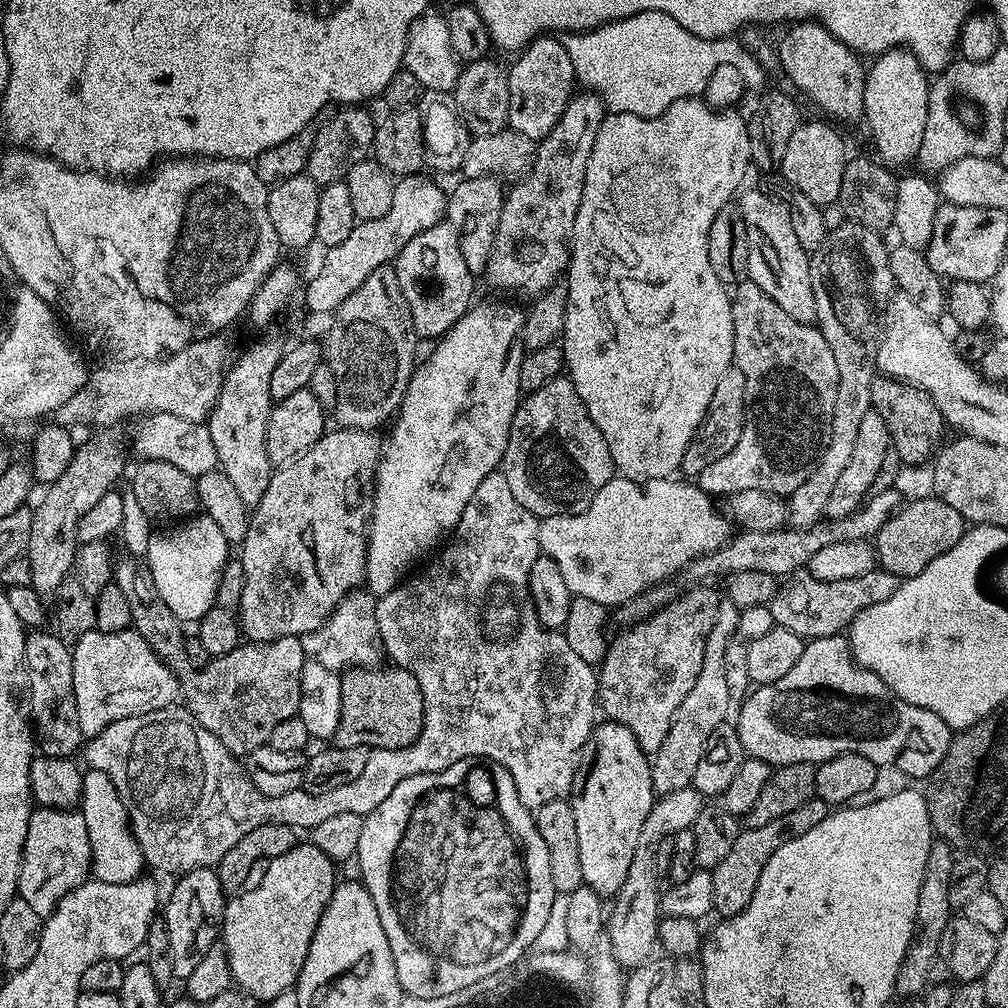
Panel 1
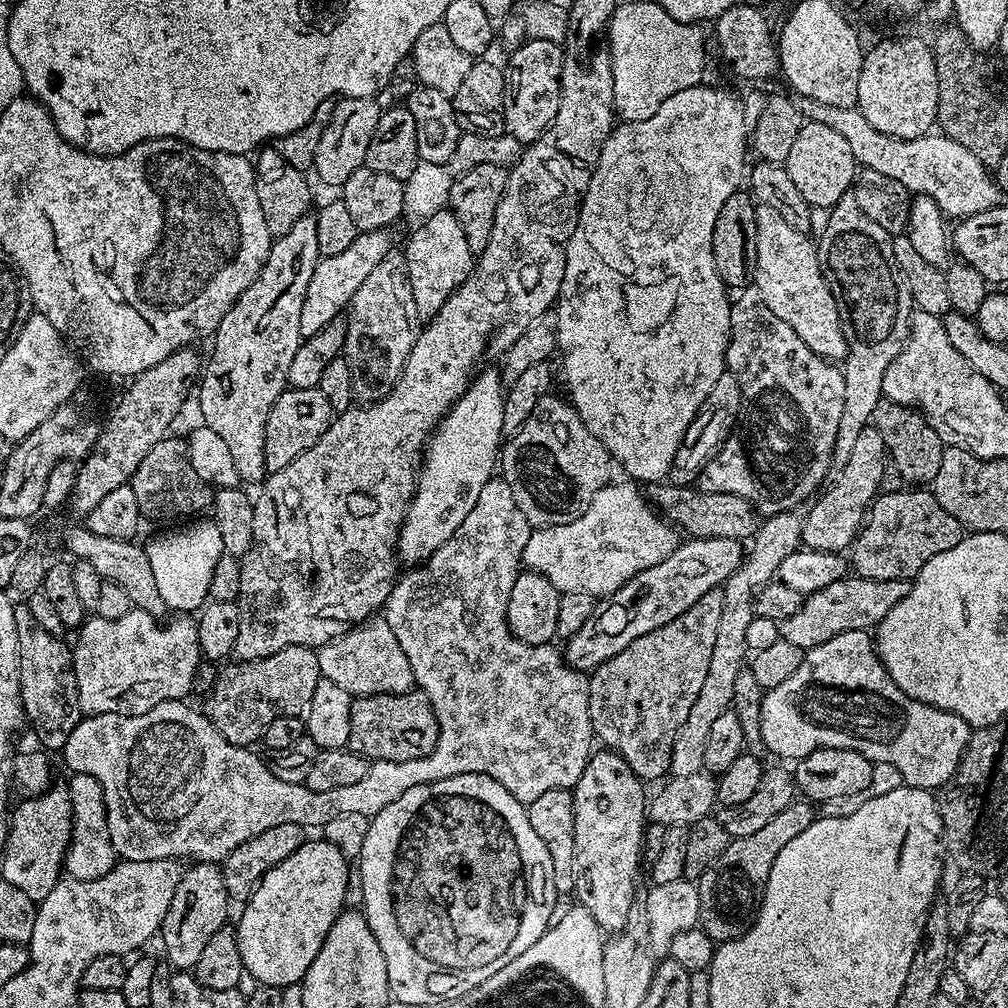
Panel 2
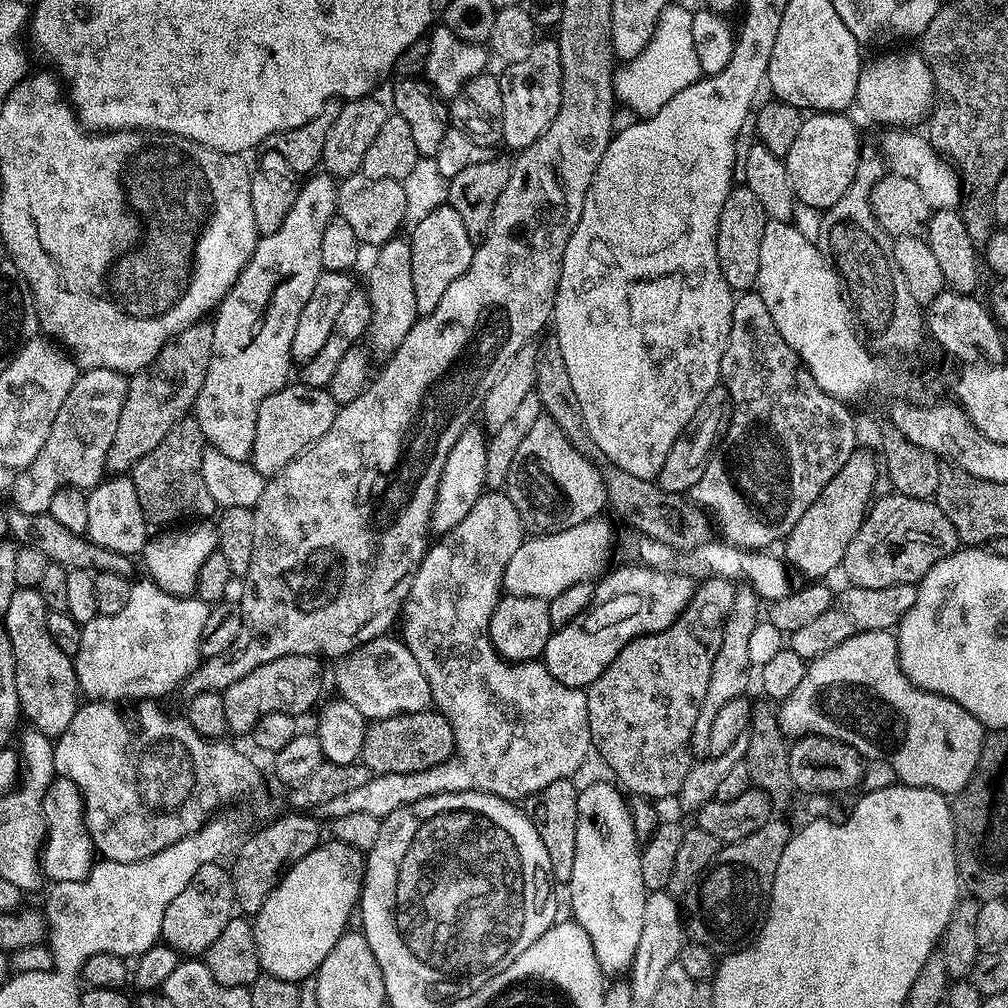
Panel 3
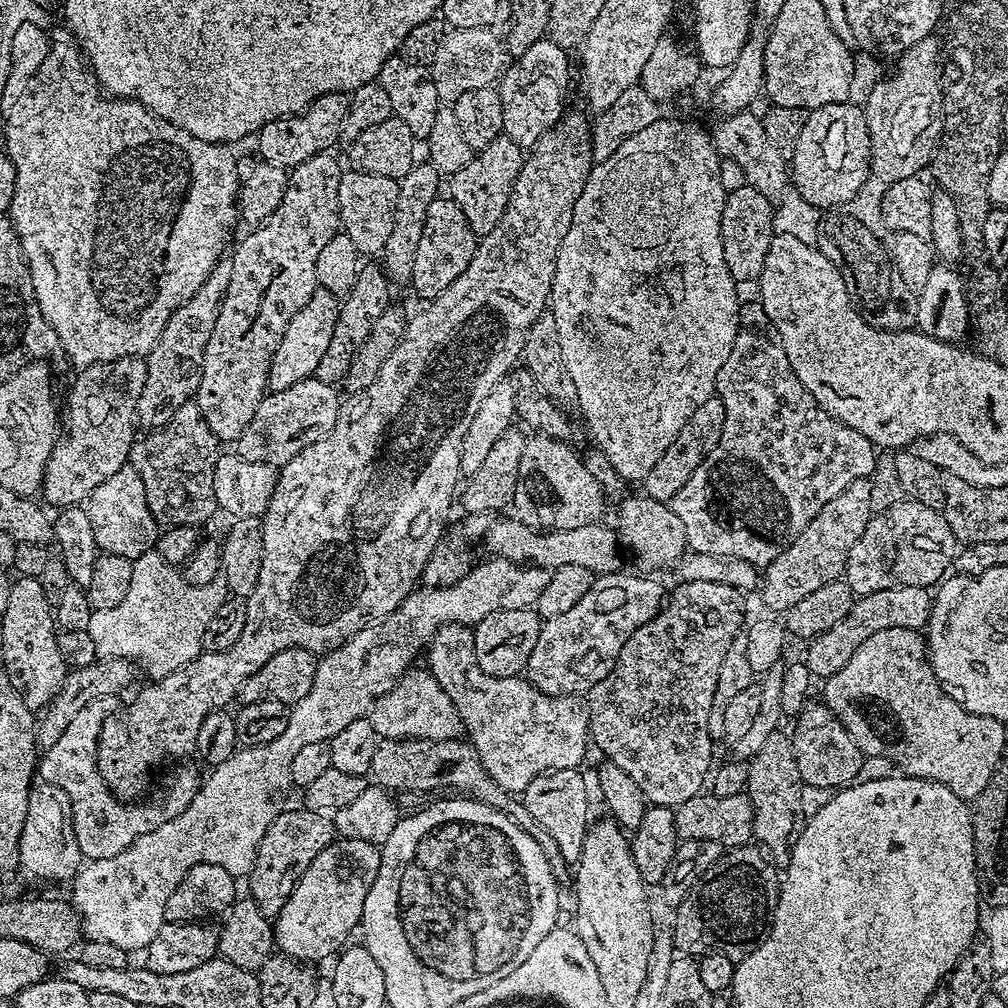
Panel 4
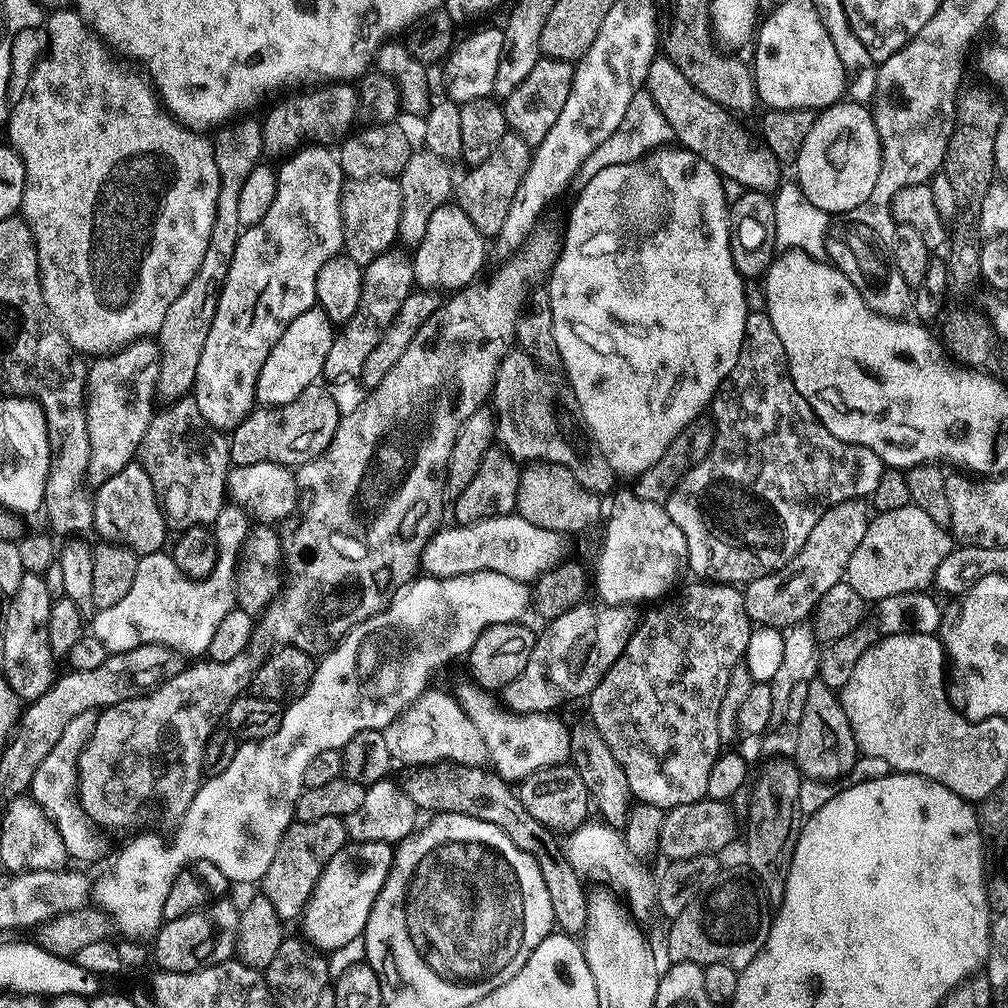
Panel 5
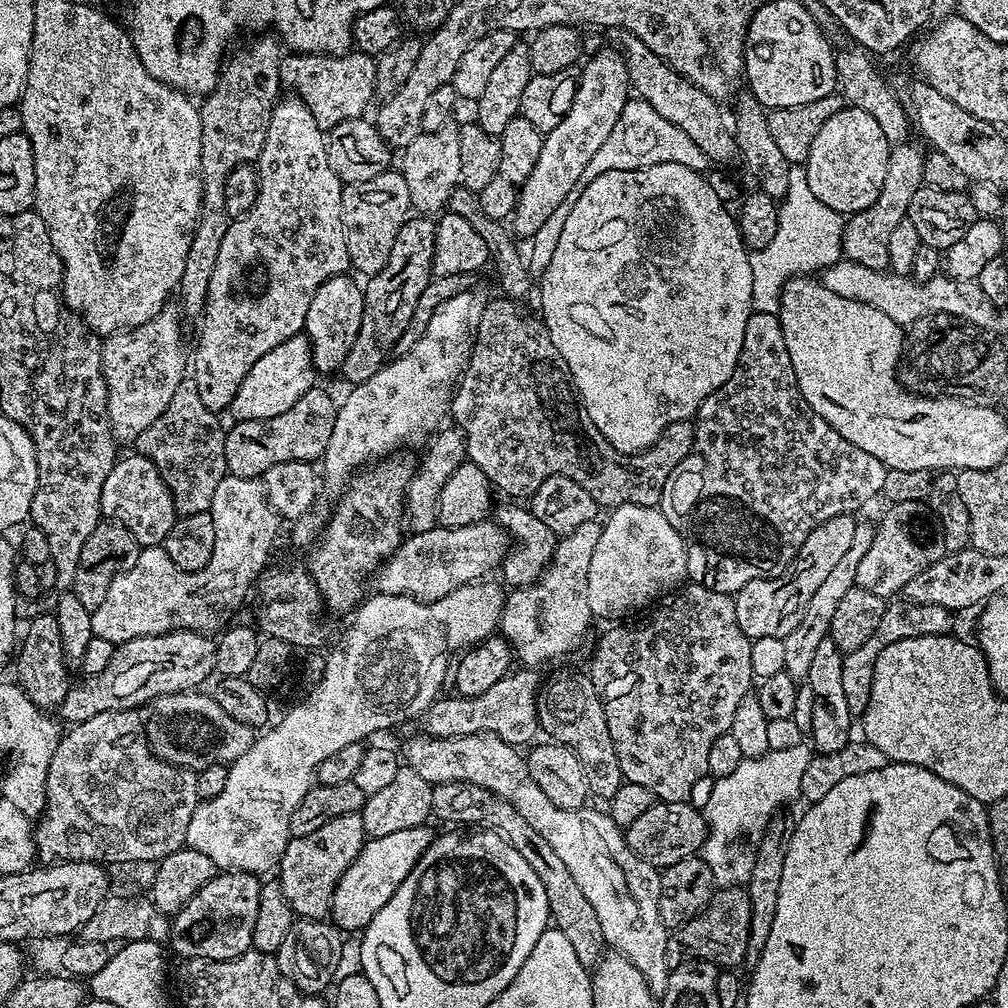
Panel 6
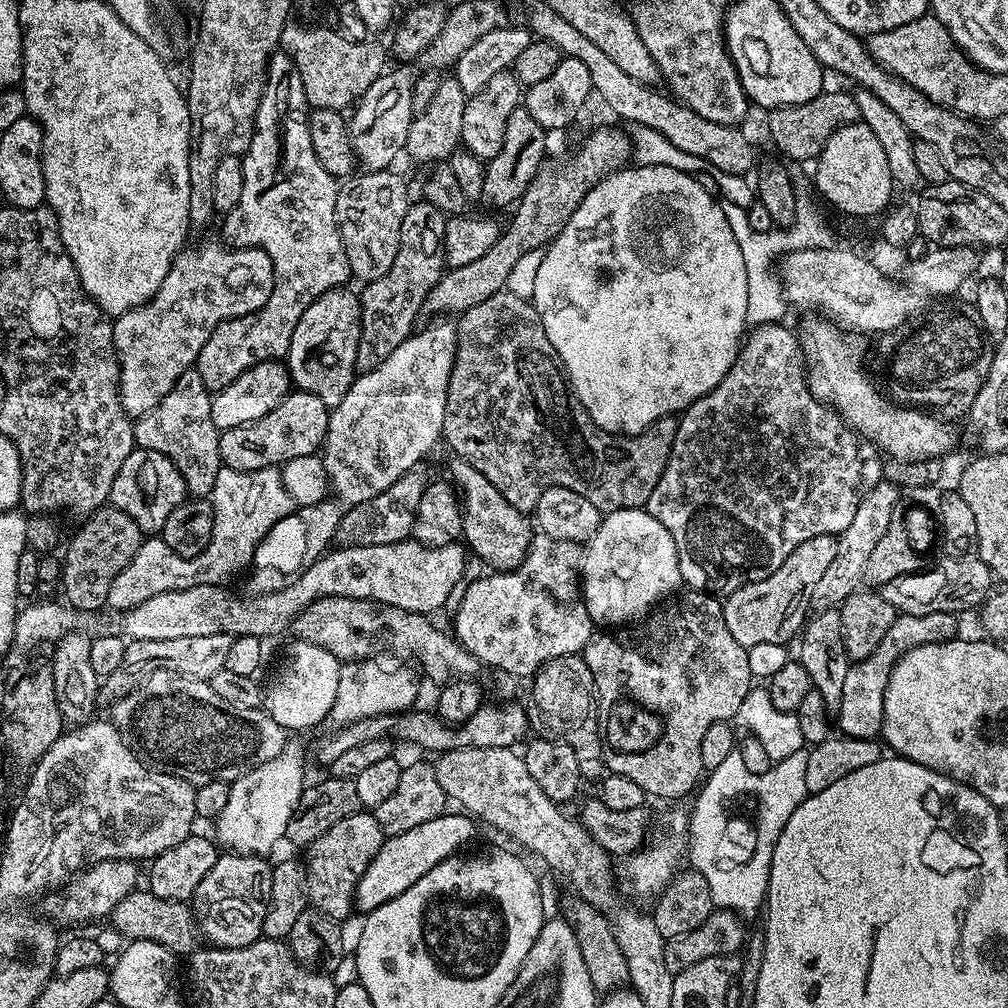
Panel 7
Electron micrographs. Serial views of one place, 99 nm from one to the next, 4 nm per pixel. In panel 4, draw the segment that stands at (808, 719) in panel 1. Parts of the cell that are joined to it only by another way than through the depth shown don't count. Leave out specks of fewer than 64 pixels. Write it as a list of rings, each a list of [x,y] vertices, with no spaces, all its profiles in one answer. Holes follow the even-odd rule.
[[[917,629],[878,630],[878,634],[866,638],[866,642],[862,642],[862,646],[858,646],[858,650],[850,654],[850,662],[846,662],[846,666],[842,666],[838,674],[827,677],[823,684],[824,707],[836,715],[838,722],[842,722],[846,734],[854,738],[865,756],[890,758],[890,762],[903,775],[938,782],[946,786],[946,790],[958,794],[958,798],[965,802],[975,801],[982,790],[986,790],[1006,750],[1005,725],[994,718],[967,712],[942,687],[928,661],[925,637]]]

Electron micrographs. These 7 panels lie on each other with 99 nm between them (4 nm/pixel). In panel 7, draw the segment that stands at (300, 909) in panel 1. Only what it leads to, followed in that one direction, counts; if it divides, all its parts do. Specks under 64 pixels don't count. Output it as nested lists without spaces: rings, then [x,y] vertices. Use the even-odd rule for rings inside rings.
[[[459,811],[451,812],[438,818],[430,818],[430,822],[422,822],[422,826],[414,826],[414,830],[406,830],[406,834],[385,839],[356,887],[354,904],[359,911],[361,908],[361,913],[373,912],[378,906],[398,898],[398,894],[402,894],[402,890],[410,890],[410,886],[414,886],[414,882],[418,882],[422,874],[434,870],[438,862],[457,855],[463,849],[460,848],[463,844],[471,842],[477,828],[473,817],[461,814]]]

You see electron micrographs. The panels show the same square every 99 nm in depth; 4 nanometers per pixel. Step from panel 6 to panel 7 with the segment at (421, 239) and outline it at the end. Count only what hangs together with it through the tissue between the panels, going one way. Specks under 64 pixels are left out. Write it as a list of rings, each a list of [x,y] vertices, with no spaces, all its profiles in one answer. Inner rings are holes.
[[[427,202],[409,203],[406,218],[402,218],[402,238],[398,242],[398,254],[394,254],[394,266],[382,274],[382,278],[367,281],[360,298],[360,341],[358,342],[357,373],[374,370],[416,328],[418,310],[422,302],[444,277],[444,235],[446,234],[445,209]]]

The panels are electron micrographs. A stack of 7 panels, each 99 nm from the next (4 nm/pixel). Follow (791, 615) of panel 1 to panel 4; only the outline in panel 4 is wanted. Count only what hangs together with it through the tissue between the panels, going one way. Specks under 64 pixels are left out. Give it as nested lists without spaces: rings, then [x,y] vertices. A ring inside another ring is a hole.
[[[890,586],[890,590],[878,590],[878,594],[866,594],[857,599],[853,603],[850,614],[846,614],[846,618],[842,618],[842,622],[838,622],[838,626],[830,626],[830,630],[816,636],[807,645],[806,663],[809,672],[816,678],[827,678],[838,674],[838,670],[842,670],[842,666],[846,666],[846,662],[850,662],[850,654],[854,654],[854,650],[858,650],[858,646],[862,646],[862,642],[866,642],[866,638],[878,634],[878,630],[890,630],[891,628],[923,629],[932,613],[933,599],[933,593],[922,586]]]

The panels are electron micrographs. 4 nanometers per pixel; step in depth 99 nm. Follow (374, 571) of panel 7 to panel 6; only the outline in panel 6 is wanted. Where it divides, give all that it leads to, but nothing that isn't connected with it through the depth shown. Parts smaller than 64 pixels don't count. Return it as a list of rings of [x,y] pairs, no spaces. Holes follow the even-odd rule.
[[[481,522],[457,528],[435,526],[424,533],[415,533],[409,537],[409,540],[408,537],[401,539],[400,547],[375,573],[376,592],[437,600],[463,584],[481,579],[485,575],[484,568],[492,568],[496,563],[497,567],[510,548],[509,533],[495,522]]]

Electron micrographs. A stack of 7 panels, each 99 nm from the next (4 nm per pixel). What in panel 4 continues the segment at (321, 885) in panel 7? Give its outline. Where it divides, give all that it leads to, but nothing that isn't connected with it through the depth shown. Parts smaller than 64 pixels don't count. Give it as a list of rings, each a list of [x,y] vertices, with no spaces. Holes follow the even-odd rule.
[[[303,806],[292,808],[289,812],[277,811],[266,834],[262,834],[258,854],[246,877],[247,895],[260,907],[263,916],[274,918],[280,913],[296,888],[296,883],[302,878],[302,874],[306,874],[310,862],[314,862],[314,858],[318,858],[318,854],[322,854],[322,850],[326,850],[326,846],[330,846],[335,839],[336,827],[332,825],[331,815],[309,812]]]

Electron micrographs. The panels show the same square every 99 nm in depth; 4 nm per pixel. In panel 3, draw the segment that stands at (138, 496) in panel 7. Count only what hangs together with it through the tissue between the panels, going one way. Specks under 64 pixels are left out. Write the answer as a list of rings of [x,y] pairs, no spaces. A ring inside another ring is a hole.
[[[109,475],[87,493],[87,499],[85,533],[88,540],[115,554],[139,557],[150,539],[150,522],[144,516],[142,502],[138,502],[138,490],[131,475]]]

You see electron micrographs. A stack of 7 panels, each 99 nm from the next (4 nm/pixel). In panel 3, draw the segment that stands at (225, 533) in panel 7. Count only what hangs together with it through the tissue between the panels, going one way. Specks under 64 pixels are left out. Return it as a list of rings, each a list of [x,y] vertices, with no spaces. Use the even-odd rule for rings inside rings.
[[[152,578],[145,579],[140,581],[137,579],[133,583],[130,598],[120,613],[109,616],[96,615],[80,629],[82,646],[74,657],[74,663],[79,691],[89,701],[155,701],[157,699],[155,696],[164,696],[175,688],[177,691],[202,662],[200,639],[202,626],[206,626],[210,605],[205,600],[196,599],[195,595],[175,596],[166,589],[160,588]]]

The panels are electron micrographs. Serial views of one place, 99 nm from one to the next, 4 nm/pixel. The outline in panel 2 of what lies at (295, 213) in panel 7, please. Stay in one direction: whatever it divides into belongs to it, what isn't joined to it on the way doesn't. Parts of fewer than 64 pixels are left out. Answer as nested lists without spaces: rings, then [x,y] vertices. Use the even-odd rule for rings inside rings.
[[[309,214],[298,218],[298,222],[294,222],[294,227],[286,230],[284,236],[273,239],[272,249],[258,278],[254,278],[254,282],[250,282],[250,286],[242,290],[234,306],[226,310],[226,318],[222,318],[216,335],[211,341],[213,352],[206,356],[206,363],[198,380],[200,412],[204,415],[203,423],[226,442],[231,461],[234,462],[234,469],[245,485],[259,485],[266,476],[264,471],[266,418],[274,402],[278,402],[280,395],[289,387],[290,362],[294,362],[294,354],[298,354],[302,339],[300,335],[302,298],[306,298],[306,286],[310,286],[310,274],[314,274],[314,266],[320,257],[315,215]]]

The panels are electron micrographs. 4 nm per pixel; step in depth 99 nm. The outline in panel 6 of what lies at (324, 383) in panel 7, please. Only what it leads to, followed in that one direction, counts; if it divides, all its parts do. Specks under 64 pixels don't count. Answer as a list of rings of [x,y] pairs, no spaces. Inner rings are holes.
[[[351,275],[332,276],[318,290],[310,301],[310,310],[306,310],[304,332],[312,346],[312,367],[317,373],[332,372],[341,367],[354,338],[360,329],[364,313],[364,289],[351,280]]]

